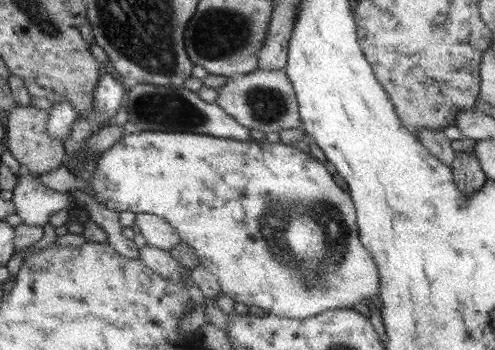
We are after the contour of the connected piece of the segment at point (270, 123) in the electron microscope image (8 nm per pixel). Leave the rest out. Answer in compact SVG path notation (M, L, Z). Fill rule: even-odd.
M285 68L275 71L256 69L239 77L228 78L227 83L224 83L217 93L217 105L242 127L260 130L275 138L282 130L302 126L299 102Z

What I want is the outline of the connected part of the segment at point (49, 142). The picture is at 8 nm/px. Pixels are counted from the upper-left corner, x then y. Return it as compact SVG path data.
M32 104L23 107L14 106L8 114L4 144L7 145L20 166L36 176L56 170L65 162L66 158L63 140L49 135L48 118L47 112L38 110Z

